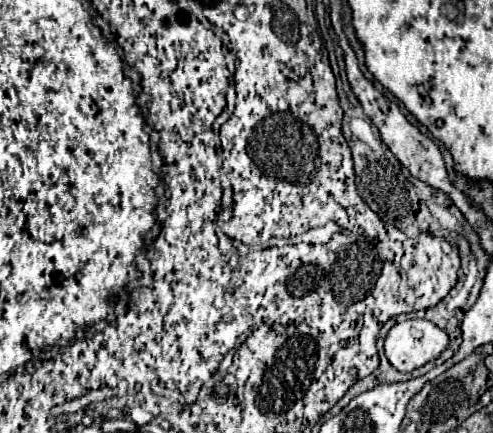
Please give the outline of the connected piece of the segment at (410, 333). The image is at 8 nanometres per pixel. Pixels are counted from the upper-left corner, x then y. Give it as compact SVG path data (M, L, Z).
M419 318L395 324L385 338L385 354L399 372L413 372L429 360L435 360L447 346L447 332Z

